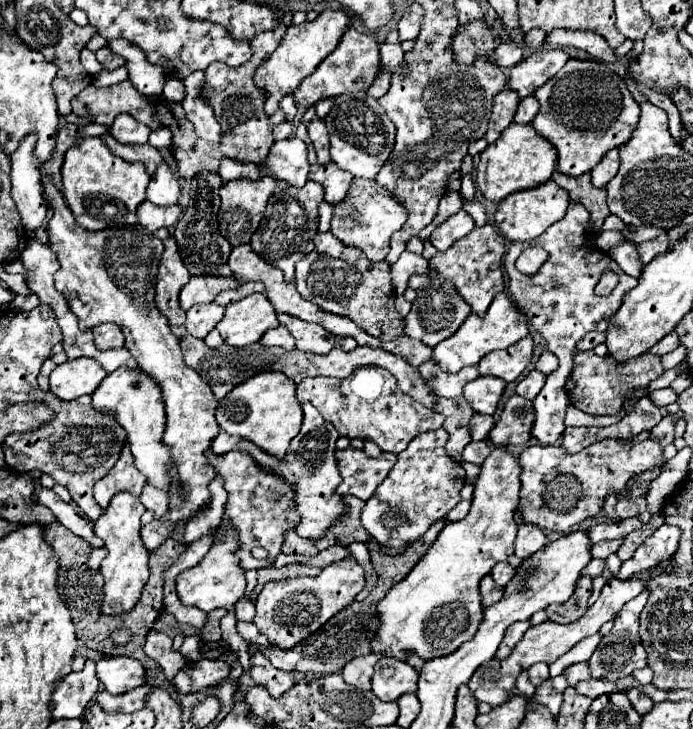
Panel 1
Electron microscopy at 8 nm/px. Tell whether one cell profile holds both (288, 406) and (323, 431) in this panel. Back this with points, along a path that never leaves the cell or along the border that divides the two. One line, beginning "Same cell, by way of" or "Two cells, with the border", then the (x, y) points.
Two cells, with the border (287, 455), (291, 440), (300, 432), (304, 422), (301, 404)

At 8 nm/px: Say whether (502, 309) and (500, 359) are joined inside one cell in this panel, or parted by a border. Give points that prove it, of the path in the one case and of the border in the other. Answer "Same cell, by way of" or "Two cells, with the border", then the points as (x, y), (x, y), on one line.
Two cells, with the border (478, 365), (487, 354), (495, 350), (507, 349), (509, 346), (516, 344), (521, 338), (529, 335)

